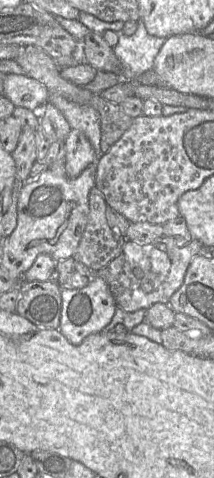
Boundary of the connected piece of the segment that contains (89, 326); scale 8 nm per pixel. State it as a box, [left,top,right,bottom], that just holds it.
[60,274,117,345]

